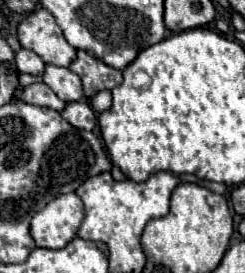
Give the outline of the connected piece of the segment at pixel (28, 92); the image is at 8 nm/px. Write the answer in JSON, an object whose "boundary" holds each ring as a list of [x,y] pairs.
{"boundary":[[[31,84],[31,86],[23,88],[21,100],[25,104],[45,106],[45,108],[51,108],[57,112],[63,112],[63,108],[65,108],[65,102],[61,98],[57,98],[57,94],[47,84]]]}

